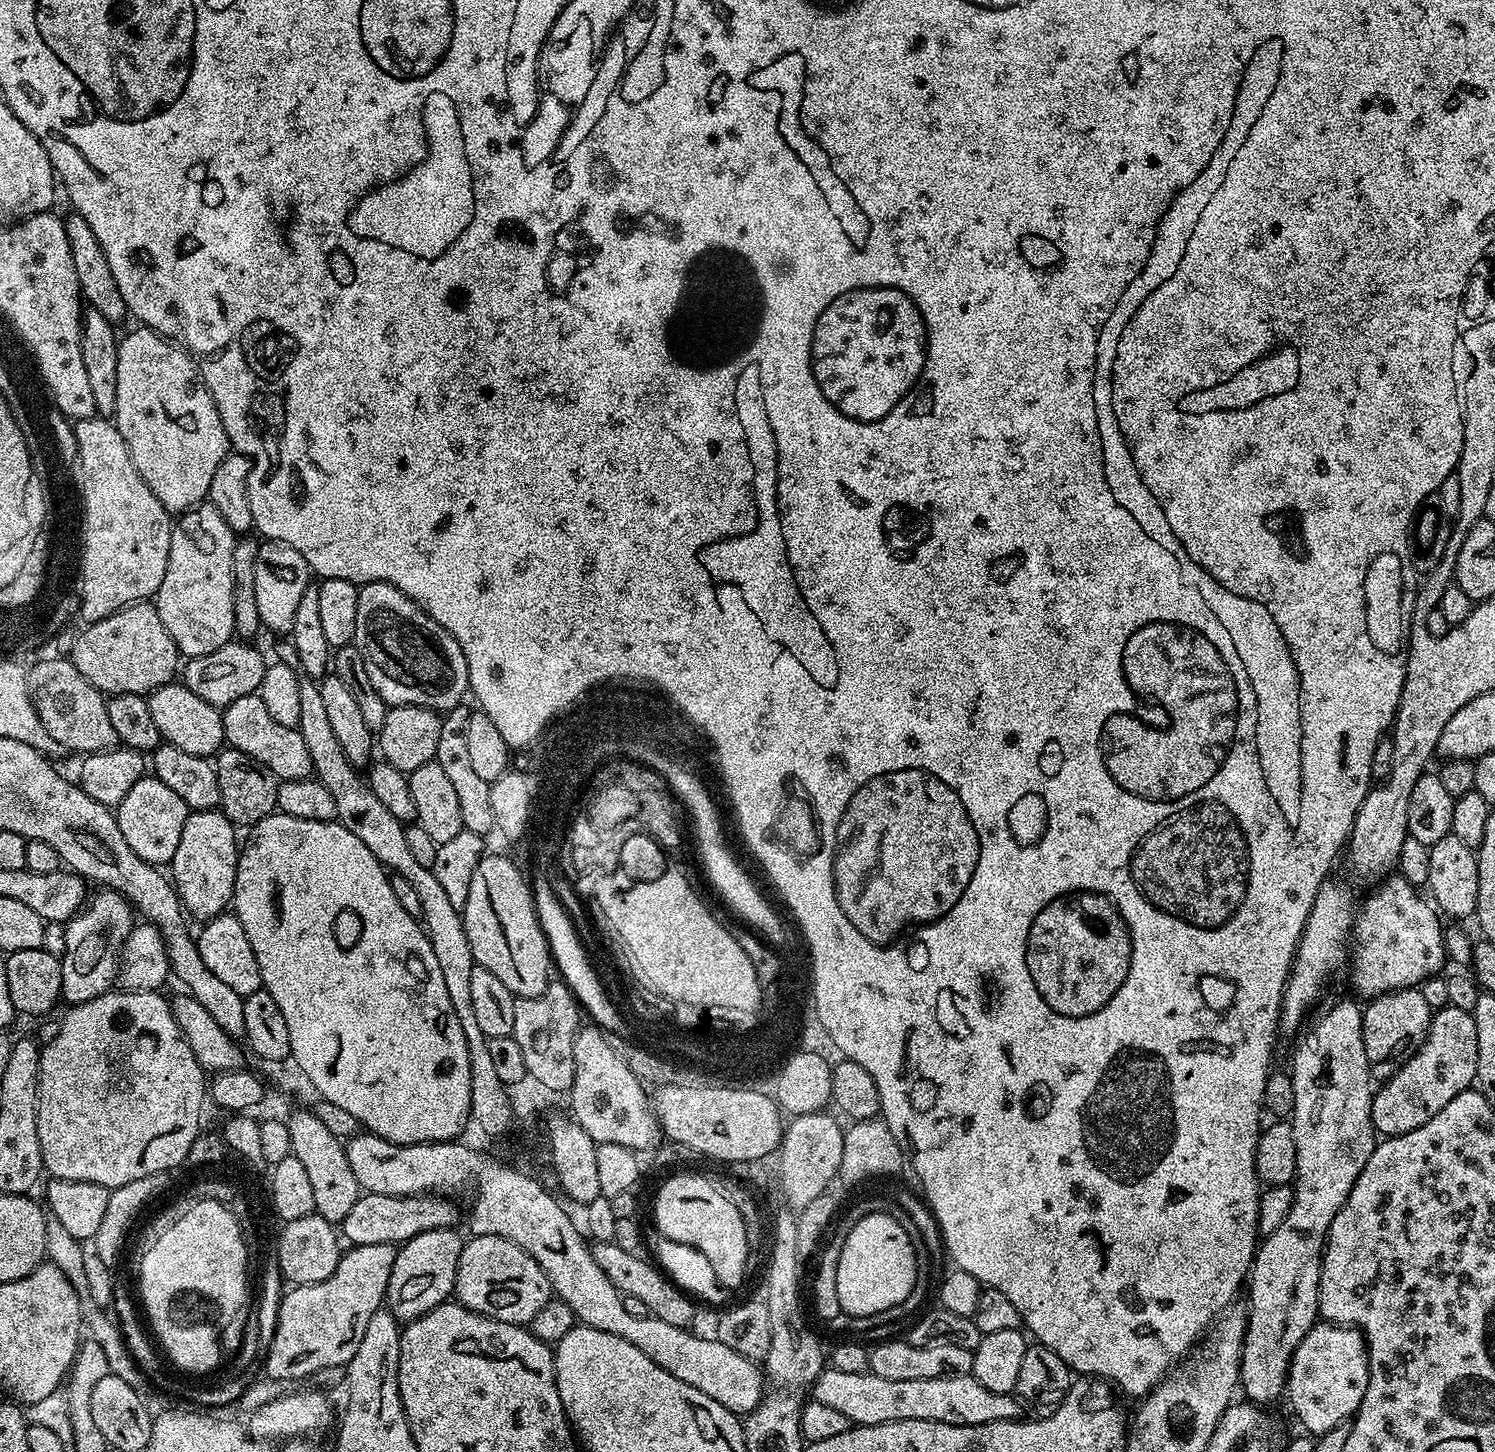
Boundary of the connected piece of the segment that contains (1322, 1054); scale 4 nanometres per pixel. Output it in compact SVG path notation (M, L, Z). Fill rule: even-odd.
M1340 1000L1330 1005L1312 1025L1307 1025L1308 1033L1297 1042L1292 1052L1290 1075L1294 1086L1294 1106L1290 1123L1296 1147L1292 1205L1278 1227L1259 1241L1246 1281L1248 1327L1244 1329L1239 1387L1248 1395L1245 1397L1257 1406L1268 1406L1264 1404L1285 1395L1288 1365L1292 1363L1294 1350L1317 1324L1320 1316L1320 1260L1324 1256L1324 1238L1328 1227L1330 1222L1334 1222L1334 1214L1342 1210L1350 1190L1354 1190L1354 1182L1358 1182L1358 1174L1362 1174L1370 1154L1376 1149L1377 1141L1372 1140L1374 1077L1368 1066L1366 1046L1362 1042L1363 1017L1359 1003L1356 1005L1352 1000Z

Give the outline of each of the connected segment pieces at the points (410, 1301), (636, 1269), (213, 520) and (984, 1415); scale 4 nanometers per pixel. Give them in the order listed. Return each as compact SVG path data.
M451 1228L430 1230L399 1245L388 1283L386 1308L399 1322L416 1320L445 1303L455 1293L458 1258L465 1241Z
M602 1240L591 1245L594 1262L598 1262L602 1274L614 1282L614 1286L621 1294L634 1295L640 1301L646 1302L649 1314L662 1318L662 1322L670 1322L670 1326L688 1328L691 1320L696 1316L697 1305L651 1259L643 1260L640 1254L630 1250L622 1250L613 1241Z
M207 502L188 509L173 523L166 578L158 586L154 603L162 626L174 638L181 657L211 654L233 639L236 627L232 555L236 542L226 518Z
M825 1367L812 1384L811 1399L846 1414L853 1425L885 1424L899 1420L933 1420L943 1424L985 1424L1014 1420L1021 1415L1022 1404L1015 1395L994 1394L970 1374L953 1374L938 1378L917 1378L911 1382L890 1382L866 1371L842 1374L842 1370Z

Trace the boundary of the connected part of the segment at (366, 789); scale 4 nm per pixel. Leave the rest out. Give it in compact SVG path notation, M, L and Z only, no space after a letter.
M306 675L300 676L298 694L301 696L300 715L298 728L306 742L306 750L310 750L310 762L312 771L330 790L334 797L334 810L336 820L354 838L358 838L366 845L366 850L378 858L389 873L398 874L414 886L422 901L422 927L428 934L428 941L434 950L434 958L438 958L438 967L442 969L442 978L446 981L446 994L450 994L450 1006L454 1006L454 1014L458 1014L458 1022L466 1036L472 1036L476 1032L477 1018L474 1014L474 1001L470 998L470 974L478 966L474 954L470 950L470 938L466 938L464 918L461 909L450 902L446 890L438 883L438 878L432 873L431 868L420 865L410 854L406 843L405 825L390 810L386 810L384 803L379 800L378 794L367 782L367 779L346 758L334 729L330 727L326 710L322 699L322 690L319 683Z

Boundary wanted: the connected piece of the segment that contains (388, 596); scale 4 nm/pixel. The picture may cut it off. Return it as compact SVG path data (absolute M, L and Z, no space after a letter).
M379 580L359 585L358 594L358 626L354 641L357 650L362 654L362 662L366 662L366 675L378 690L378 694L393 708L402 706L418 706L429 708L431 712L446 713L451 708L461 707L460 700L469 691L468 667L466 654L462 654L462 646L452 635L430 614L426 614L402 590L394 585Z

